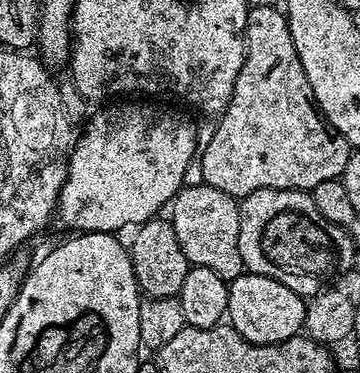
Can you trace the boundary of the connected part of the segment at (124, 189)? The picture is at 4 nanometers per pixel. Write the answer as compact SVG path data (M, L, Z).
M123 100L118 104L107 104L104 110L99 110L87 122L87 131L83 135L78 135L77 141L74 143L73 149L67 160L67 179L59 193L59 205L57 207L57 218L60 218L65 225L71 229L71 232L82 232L84 234L92 234L93 232L101 232L102 234L115 234L123 230L126 226L134 227L136 224L142 224L149 219L156 217L160 213L159 210L168 205L174 199L175 195L183 189L186 180L186 169L192 158L196 157L196 146L198 144L198 136L196 134L196 123L191 123L189 119L183 118L183 114L179 110L166 110L163 106L150 106L147 100Z

